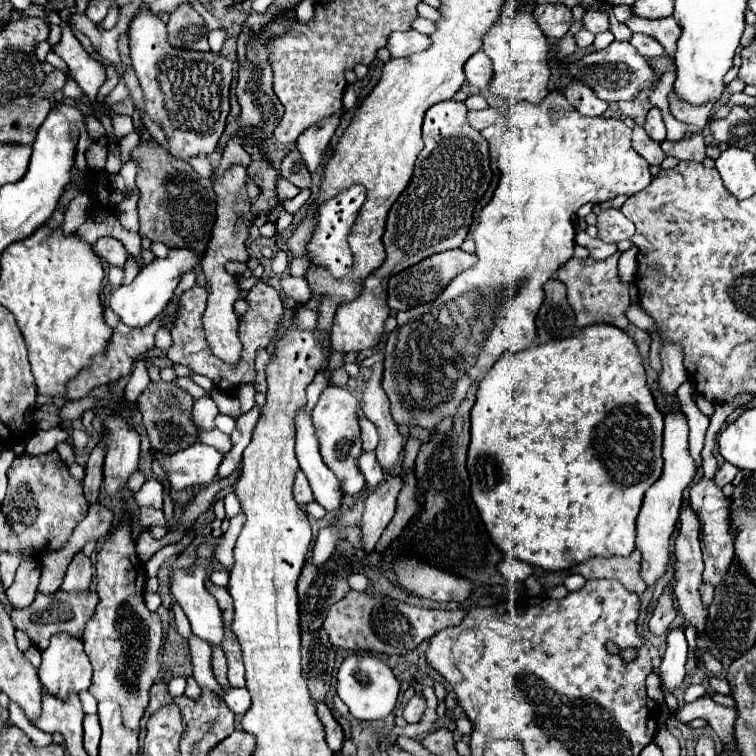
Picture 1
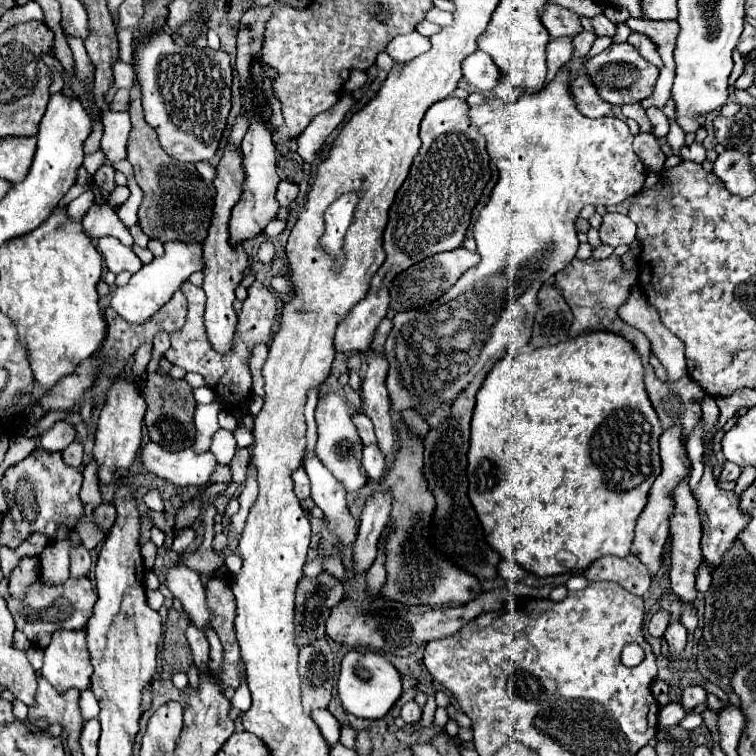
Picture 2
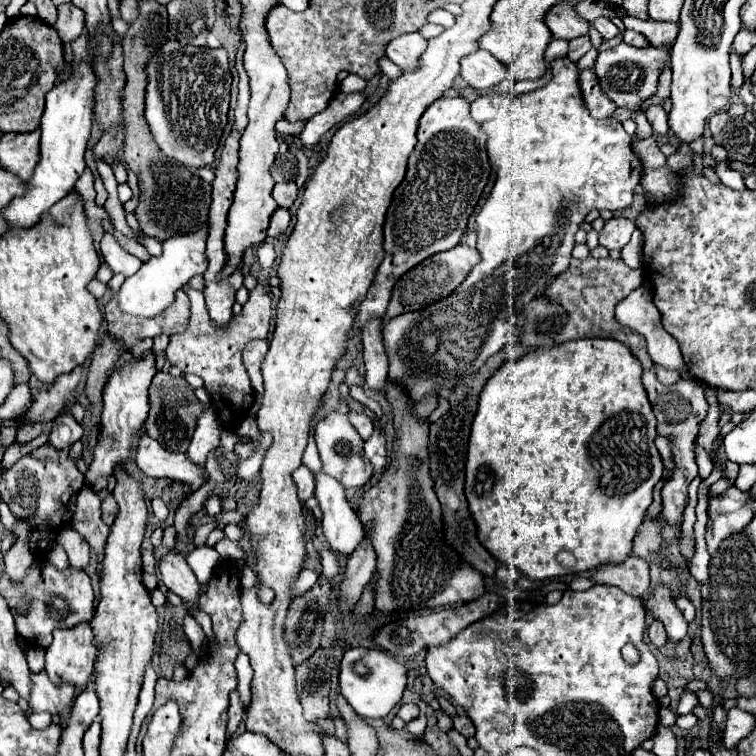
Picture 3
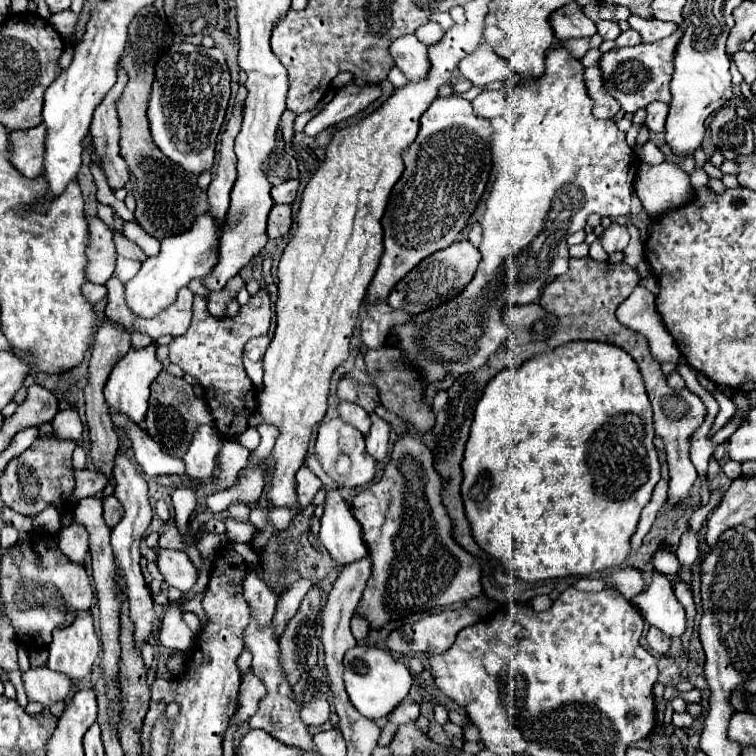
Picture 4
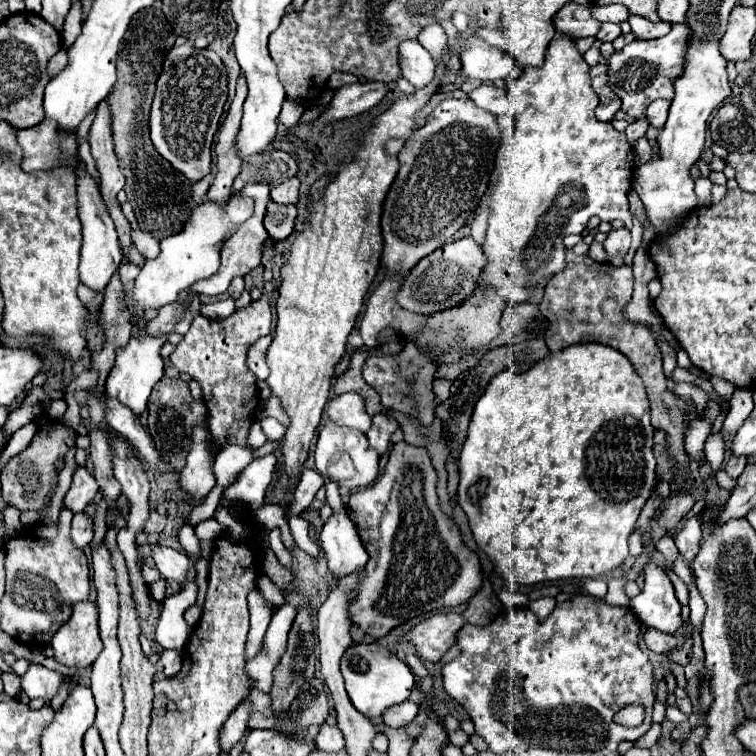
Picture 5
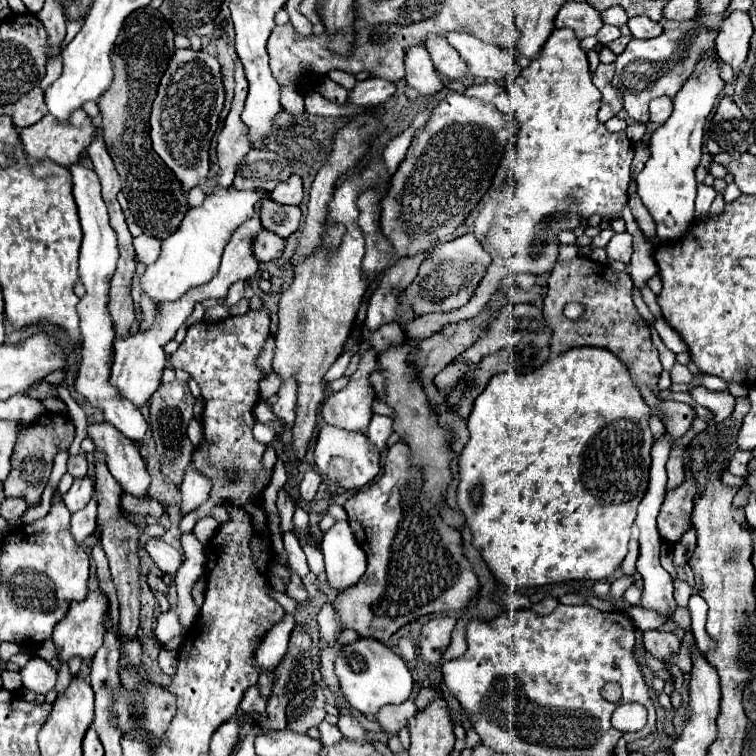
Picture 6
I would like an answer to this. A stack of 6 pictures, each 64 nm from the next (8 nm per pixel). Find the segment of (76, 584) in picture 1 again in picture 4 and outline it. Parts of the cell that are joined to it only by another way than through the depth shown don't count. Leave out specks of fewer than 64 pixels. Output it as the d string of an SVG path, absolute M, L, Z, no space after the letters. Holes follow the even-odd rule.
M72 522L68 528L64 528L58 536L60 540L60 548L64 550L66 556L70 556L70 560L76 562L84 562L86 554L88 554L88 532L82 524Z

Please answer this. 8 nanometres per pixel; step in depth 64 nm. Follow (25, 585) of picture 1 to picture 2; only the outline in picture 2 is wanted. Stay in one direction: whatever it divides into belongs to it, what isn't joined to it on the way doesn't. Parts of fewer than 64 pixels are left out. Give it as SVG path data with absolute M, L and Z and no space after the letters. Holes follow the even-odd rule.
M26 556L18 562L18 566L10 572L10 592L16 596L16 598L22 598L26 588L38 578L40 574L40 562L38 558L34 556Z

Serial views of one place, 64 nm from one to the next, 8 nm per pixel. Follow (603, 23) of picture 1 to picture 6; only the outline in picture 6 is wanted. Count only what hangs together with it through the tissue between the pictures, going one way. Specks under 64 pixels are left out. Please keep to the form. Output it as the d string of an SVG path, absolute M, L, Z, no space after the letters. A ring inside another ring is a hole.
M604 24L600 30L598 30L598 40L602 42L602 44L608 44L608 42L612 42L612 40L616 40L616 38L620 38L620 28L616 28L616 26L610 26L610 24Z

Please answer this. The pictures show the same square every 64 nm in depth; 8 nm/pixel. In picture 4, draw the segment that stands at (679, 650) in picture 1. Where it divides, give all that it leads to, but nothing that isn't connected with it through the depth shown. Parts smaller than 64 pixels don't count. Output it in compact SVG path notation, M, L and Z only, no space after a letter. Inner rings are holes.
M654 570L652 582L644 592L634 596L630 600L638 612L646 618L650 626L660 628L664 634L670 636L682 636L686 630L686 614L682 604L674 596L674 588L670 580Z

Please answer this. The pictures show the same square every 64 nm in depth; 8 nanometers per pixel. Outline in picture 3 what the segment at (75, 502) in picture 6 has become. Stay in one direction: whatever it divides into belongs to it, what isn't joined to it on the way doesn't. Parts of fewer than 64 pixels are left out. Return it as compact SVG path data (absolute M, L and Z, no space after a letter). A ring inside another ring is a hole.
M148 350L148 352L144 352L142 358L134 358L110 374L110 378L104 386L102 434L94 448L94 460L84 474L84 484L89 485L95 491L105 489L110 474L114 472L114 466L128 460L132 440L136 438L138 430L142 428L142 424L148 416L148 386L150 386L152 378L156 376L156 372L158 370L156 370L156 362L154 362L154 352Z

